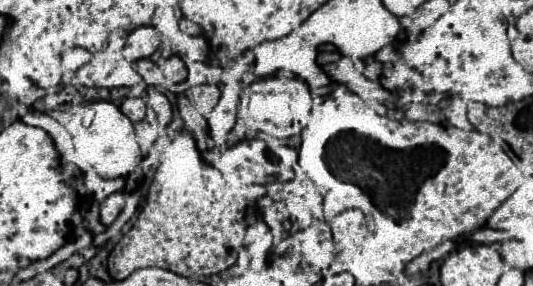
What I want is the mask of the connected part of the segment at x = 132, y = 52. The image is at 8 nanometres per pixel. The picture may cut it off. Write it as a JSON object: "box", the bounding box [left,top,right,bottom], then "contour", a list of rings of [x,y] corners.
{"box":[124,27,160,63],"contour":[[[138,27],[134,31],[130,31],[128,39],[126,39],[126,49],[124,49],[124,57],[134,63],[138,59],[150,57],[160,45],[160,33],[156,31],[156,27]]]}

